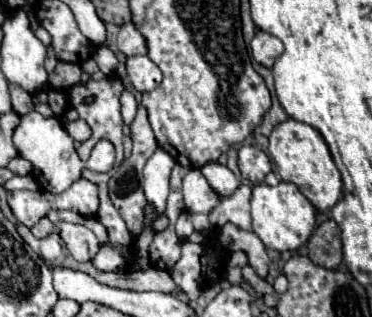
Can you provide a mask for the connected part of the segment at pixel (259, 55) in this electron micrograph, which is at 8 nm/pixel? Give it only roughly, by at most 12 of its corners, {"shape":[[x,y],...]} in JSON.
{"shape":[[257,30],[251,42],[253,58],[271,68],[283,54],[279,38]]}

